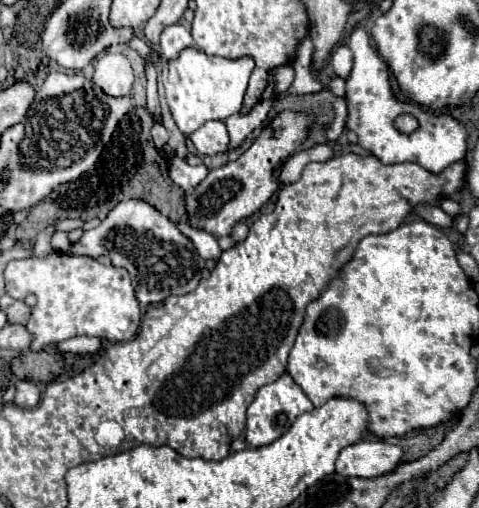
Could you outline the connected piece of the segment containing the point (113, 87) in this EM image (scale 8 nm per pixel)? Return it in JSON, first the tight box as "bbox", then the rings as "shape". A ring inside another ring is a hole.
{"bbox":[92,53,134,97],"shape":[[[122,53],[100,55],[94,65],[92,81],[110,97],[122,97],[132,93],[134,73],[128,59]]]}

